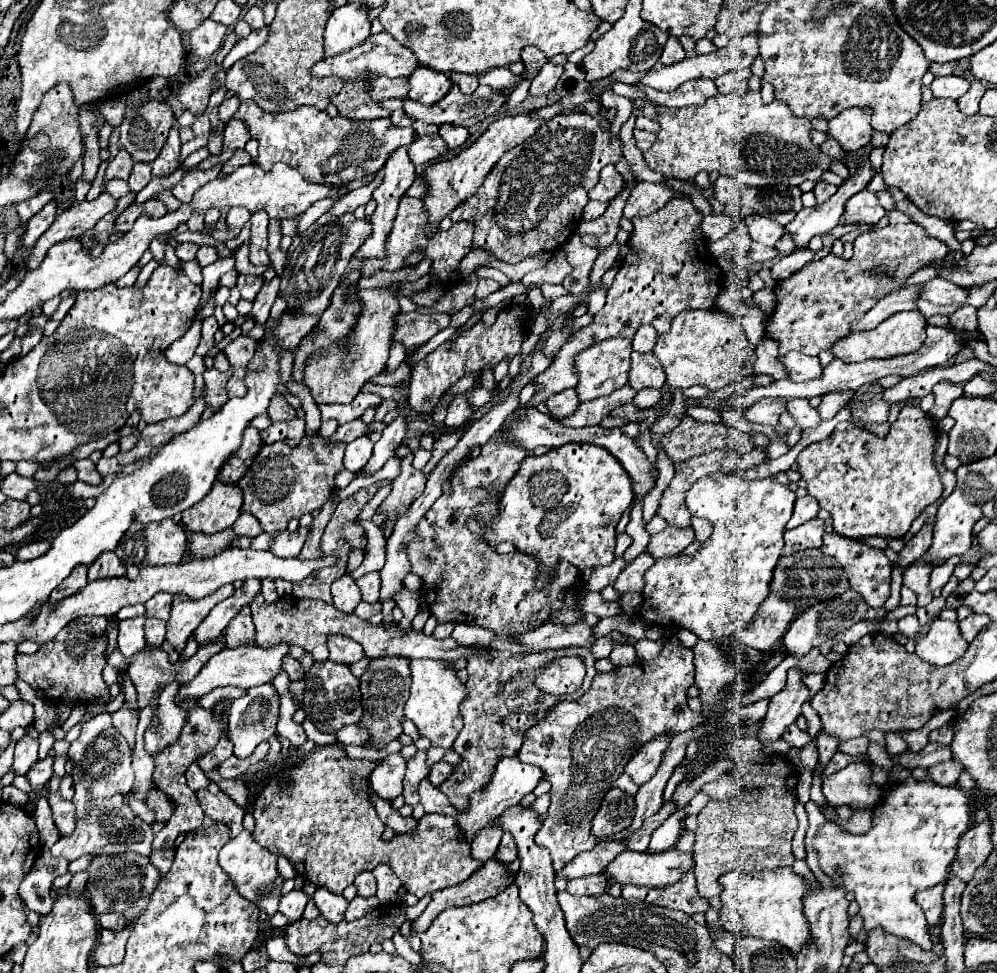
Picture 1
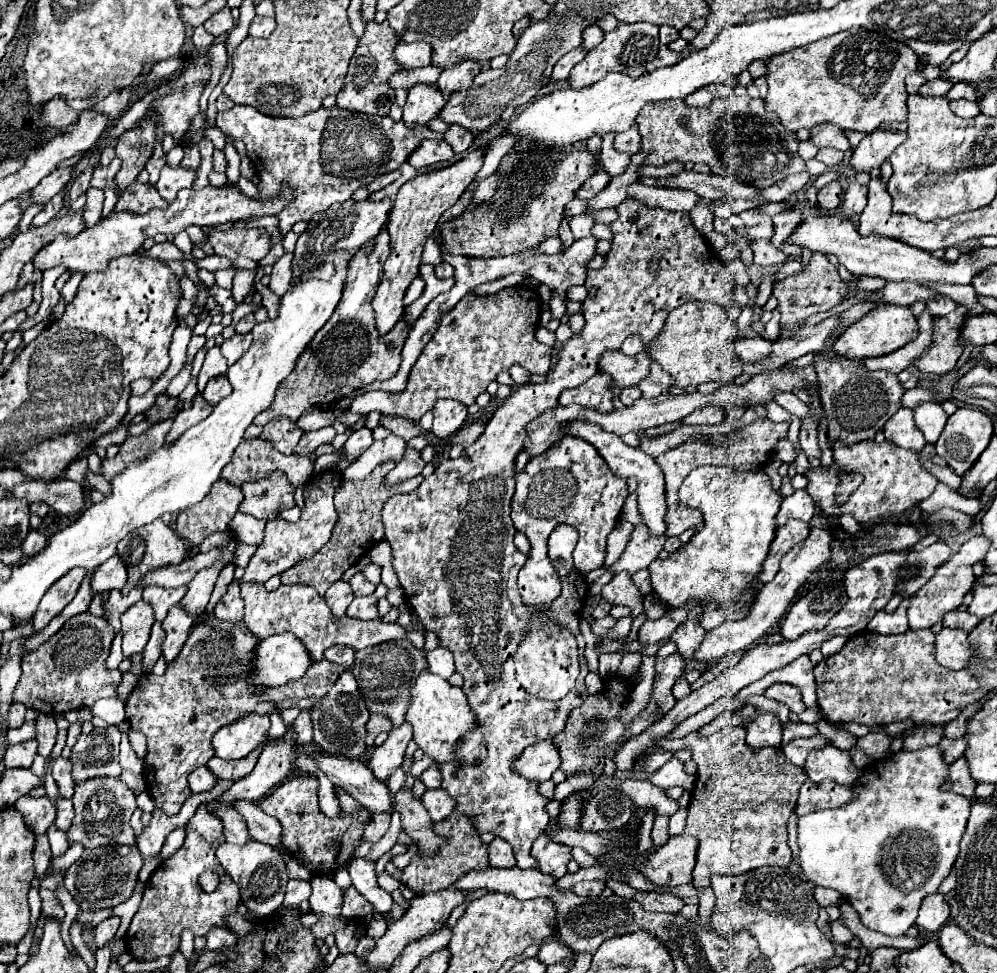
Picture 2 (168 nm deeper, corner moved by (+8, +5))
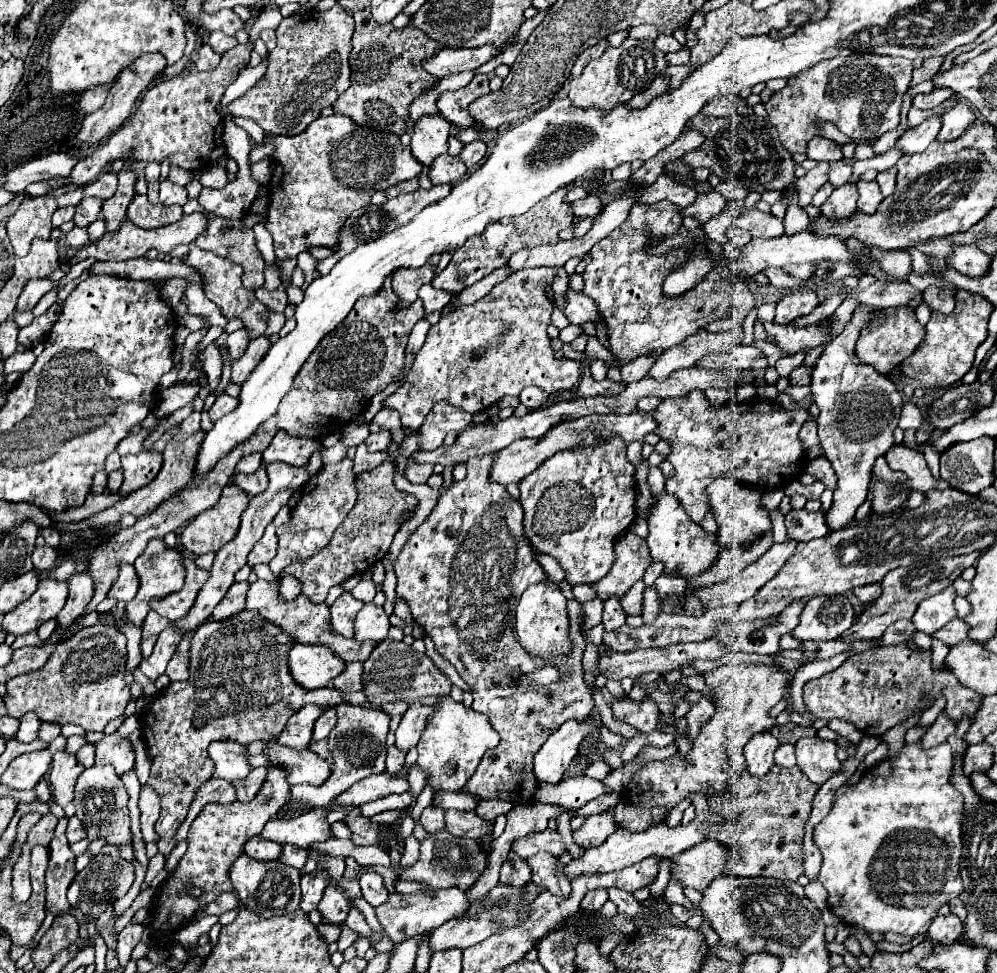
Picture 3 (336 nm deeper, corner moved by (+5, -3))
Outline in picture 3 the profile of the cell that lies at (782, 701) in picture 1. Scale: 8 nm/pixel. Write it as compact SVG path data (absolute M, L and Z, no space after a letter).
M769 732L753 736L745 746L747 772L751 772L751 776L755 776L755 778L765 776L771 770L771 766L775 764L773 754L775 754L777 746L779 746L779 740L775 736L771 736Z

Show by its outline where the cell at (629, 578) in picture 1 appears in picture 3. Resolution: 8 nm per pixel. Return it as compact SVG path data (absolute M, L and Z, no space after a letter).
M609 598L607 602L605 602L605 608L603 608L603 628L605 628L605 632L611 632L611 630L617 630L617 628L621 628L623 624L625 624L625 612L623 612L623 608L621 608L621 602L619 602L619 598Z

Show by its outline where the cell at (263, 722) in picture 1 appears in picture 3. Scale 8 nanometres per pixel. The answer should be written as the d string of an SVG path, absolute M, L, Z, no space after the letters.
M213 742L209 746L209 758L215 764L215 778L223 778L227 782L237 782L247 778L249 764L247 752L243 744L235 742Z

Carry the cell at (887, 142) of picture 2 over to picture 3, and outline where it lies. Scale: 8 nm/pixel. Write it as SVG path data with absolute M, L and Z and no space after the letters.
M931 116L927 118L923 124L907 130L899 142L895 144L897 148L903 150L903 154L915 154L915 152L923 152L939 134L941 130L941 116Z

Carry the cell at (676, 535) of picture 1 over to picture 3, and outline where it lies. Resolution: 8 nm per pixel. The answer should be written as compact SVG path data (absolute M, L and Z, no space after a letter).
M627 530L615 542L617 560L609 574L593 584L597 598L603 602L611 596L625 596L625 592L643 578L645 568L653 562L651 554L647 552L647 542L639 538L635 532Z

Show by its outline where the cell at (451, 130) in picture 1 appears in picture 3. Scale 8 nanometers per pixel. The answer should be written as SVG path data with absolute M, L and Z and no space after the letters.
M479 140L479 142L465 144L465 148L463 148L463 152L459 154L459 158L465 162L467 168L475 168L475 166L483 160L485 152L487 152L487 146L485 146L485 142Z

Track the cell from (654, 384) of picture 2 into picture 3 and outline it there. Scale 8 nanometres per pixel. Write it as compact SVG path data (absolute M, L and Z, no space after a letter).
M691 390L685 396L661 400L651 416L659 424L655 434L671 446L667 460L673 464L675 476L667 480L665 490L679 500L695 522L701 522L705 516L705 488L715 478L725 476L739 484L769 488L769 474L779 474L781 482L787 484L807 464L803 442L799 440L807 410L785 410L761 396L747 402L711 406L705 392Z

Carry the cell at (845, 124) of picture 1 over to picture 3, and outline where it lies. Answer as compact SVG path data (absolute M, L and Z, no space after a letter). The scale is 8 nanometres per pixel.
M813 136L809 140L809 158L817 162L833 162L833 160L843 160L843 154L839 144L823 136Z

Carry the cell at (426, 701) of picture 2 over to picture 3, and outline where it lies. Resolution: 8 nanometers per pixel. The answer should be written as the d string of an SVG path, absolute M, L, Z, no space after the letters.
M445 696L437 700L435 704L435 716L427 722L427 730L423 732L417 750L417 766L425 772L425 778L433 792L439 790L451 790L451 792L461 792L467 780L473 776L477 770L483 754L489 748L495 748L499 744L499 734L491 728L487 716L465 708L463 704L455 702L451 696Z

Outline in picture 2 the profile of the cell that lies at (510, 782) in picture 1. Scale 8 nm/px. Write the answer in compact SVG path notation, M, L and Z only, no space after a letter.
M550 740L528 746L512 762L512 770L516 774L520 774L526 780L536 780L536 782L550 780L550 776L558 770L558 766L560 766L560 756Z

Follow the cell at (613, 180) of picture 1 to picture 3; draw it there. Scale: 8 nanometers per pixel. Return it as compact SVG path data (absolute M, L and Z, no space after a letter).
M585 196L581 200L575 200L571 204L571 210L573 210L573 216L577 216L577 218L593 218L595 214L599 214L601 206L603 204L601 204L599 196Z

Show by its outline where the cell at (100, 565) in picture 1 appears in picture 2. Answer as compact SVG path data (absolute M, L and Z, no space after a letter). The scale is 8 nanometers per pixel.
M112 556L104 564L100 564L92 572L92 578L90 578L92 592L104 592L104 590L114 590L114 588L122 590L124 584L126 584L126 568L118 556Z

